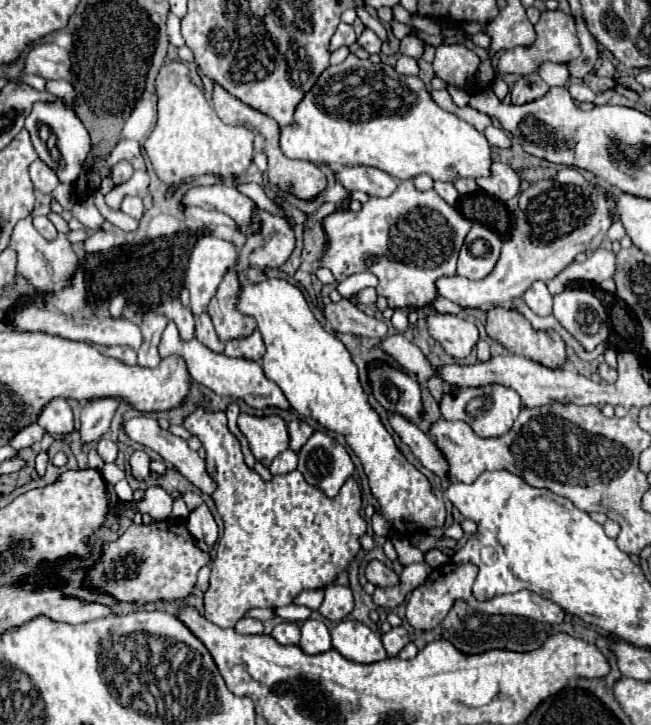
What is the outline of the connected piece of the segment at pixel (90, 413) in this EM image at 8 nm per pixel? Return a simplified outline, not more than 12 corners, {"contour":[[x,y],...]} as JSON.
{"contour":[[116,397],[90,399],[80,415],[80,441],[98,441],[118,409]]}

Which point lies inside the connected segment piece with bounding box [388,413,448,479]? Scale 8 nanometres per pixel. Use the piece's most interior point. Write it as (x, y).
(422, 446)

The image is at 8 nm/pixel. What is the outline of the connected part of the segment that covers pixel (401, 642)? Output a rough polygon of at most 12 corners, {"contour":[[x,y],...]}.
{"contour":[[402,625],[382,635],[386,653],[398,655],[410,639]]}

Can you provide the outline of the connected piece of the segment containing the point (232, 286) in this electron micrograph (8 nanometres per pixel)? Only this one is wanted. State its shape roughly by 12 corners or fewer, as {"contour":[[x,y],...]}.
{"contour":[[228,271],[208,305],[222,343],[248,337],[252,317],[238,313],[238,277]]}

